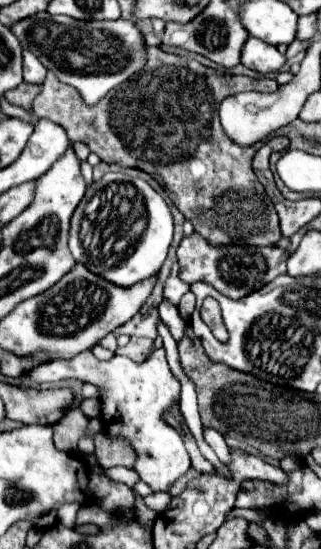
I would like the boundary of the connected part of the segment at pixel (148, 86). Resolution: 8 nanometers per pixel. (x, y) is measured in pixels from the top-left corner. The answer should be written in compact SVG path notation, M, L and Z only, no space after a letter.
M147 48L149 60L141 72L137 72L125 86L111 90L95 106L87 106L81 94L63 84L53 72L47 72L43 90L33 100L33 112L37 118L47 118L65 128L71 142L85 142L91 152L95 152L107 164L119 164L127 168L139 168L151 174L169 194L177 210L193 222L193 228L213 244L249 244L249 246L273 246L281 238L277 212L271 206L265 188L257 180L251 160L263 142L253 146L239 146L221 132L219 124L219 104L227 96L237 92L257 90L257 92L275 92L275 80L253 80L247 76L219 74L211 68L201 66L197 60L167 54L161 48Z

